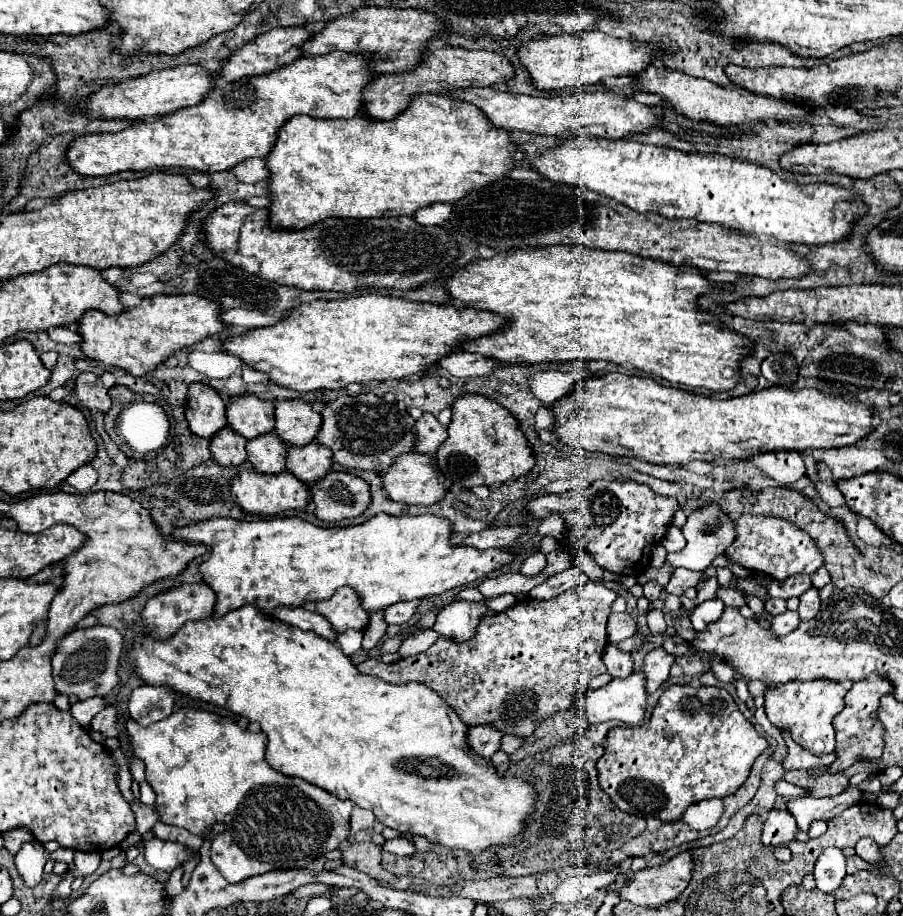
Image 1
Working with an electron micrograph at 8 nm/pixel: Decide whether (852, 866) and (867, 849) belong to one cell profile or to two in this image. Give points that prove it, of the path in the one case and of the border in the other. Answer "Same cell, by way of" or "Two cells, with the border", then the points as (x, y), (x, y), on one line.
Two cells, with the border (856, 854), (857, 856), (859, 856), (859, 858), (862, 858), (863, 860), (865, 860), (865, 862), (875, 867)

